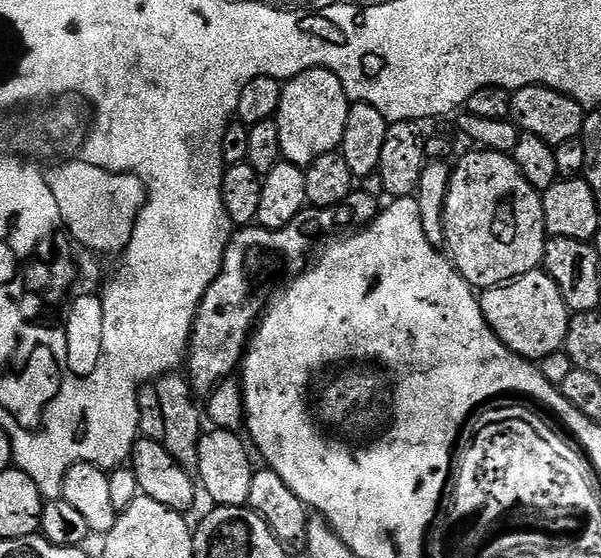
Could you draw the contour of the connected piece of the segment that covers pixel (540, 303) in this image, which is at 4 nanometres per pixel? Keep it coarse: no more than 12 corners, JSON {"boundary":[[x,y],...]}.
{"boundary":[[537,269],[479,296],[492,332],[539,361],[561,350],[570,312]]}

